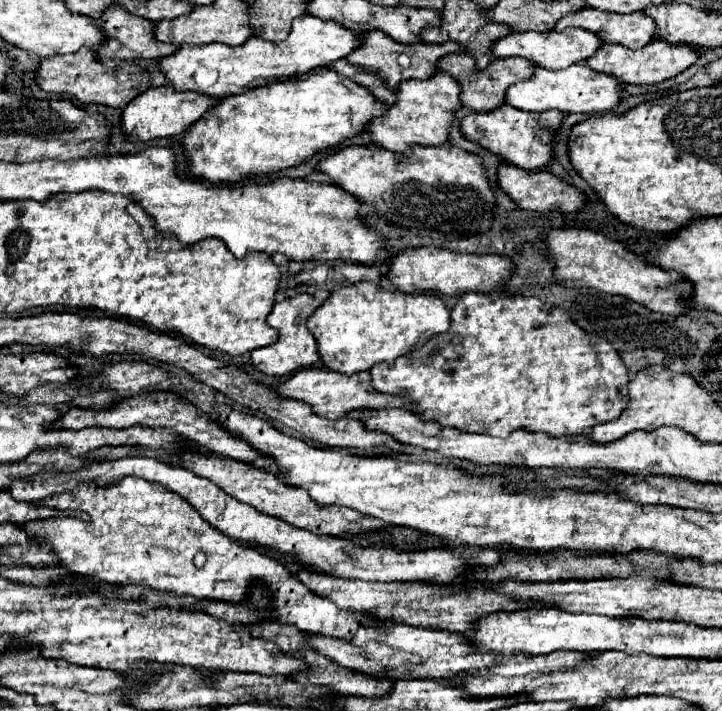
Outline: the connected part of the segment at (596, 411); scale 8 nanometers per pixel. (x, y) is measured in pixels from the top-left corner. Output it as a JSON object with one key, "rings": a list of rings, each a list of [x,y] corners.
{"rings":[[[466,292],[458,298],[456,306],[450,312],[452,316],[452,324],[450,330],[446,334],[440,336],[432,336],[422,348],[412,350],[410,354],[404,354],[392,362],[380,362],[376,366],[370,368],[370,376],[372,376],[372,386],[384,394],[396,394],[396,396],[408,396],[408,400],[416,400],[416,404],[420,404],[420,412],[416,412],[422,420],[432,420],[438,422],[442,428],[458,428],[464,432],[486,432],[498,438],[506,438],[512,430],[516,428],[526,428],[532,432],[544,432],[550,436],[566,436],[566,434],[582,434],[586,430],[590,430],[596,424],[602,422],[610,422],[616,420],[620,416],[620,412],[624,410],[626,402],[628,402],[628,370],[622,362],[622,358],[618,356],[618,352],[612,348],[610,342],[606,342],[602,336],[598,334],[586,334],[582,328],[578,328],[570,316],[550,304],[540,302],[538,298],[526,298],[526,296],[510,296],[504,292]]]}

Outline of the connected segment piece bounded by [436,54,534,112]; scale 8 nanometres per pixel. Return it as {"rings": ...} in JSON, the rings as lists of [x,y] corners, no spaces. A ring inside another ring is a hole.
{"rings":[[[448,54],[444,58],[438,60],[438,70],[448,72],[450,76],[454,76],[454,80],[460,84],[462,94],[460,94],[460,102],[474,110],[474,112],[490,112],[494,108],[498,108],[504,102],[504,92],[508,90],[508,86],[526,80],[532,76],[532,68],[534,64],[524,60],[524,58],[494,58],[488,68],[484,70],[476,70],[474,68],[474,58],[468,54]]]}

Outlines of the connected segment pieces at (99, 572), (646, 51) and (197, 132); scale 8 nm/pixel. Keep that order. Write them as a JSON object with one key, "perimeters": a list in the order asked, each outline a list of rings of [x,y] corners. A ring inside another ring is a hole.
{"perimeters":[[[[124,476],[124,480],[118,480],[108,488],[80,484],[80,488],[74,488],[72,492],[48,496],[48,500],[38,500],[36,504],[68,510],[72,514],[22,524],[20,528],[28,534],[30,542],[34,546],[50,546],[62,566],[70,568],[72,574],[86,576],[94,582],[144,584],[180,596],[188,594],[194,598],[240,602],[248,594],[248,586],[256,580],[266,584],[272,592],[272,618],[296,624],[302,632],[350,640],[356,634],[358,624],[368,626],[374,622],[364,614],[338,608],[334,602],[318,598],[300,584],[282,562],[212,528],[184,498],[160,484]],[[76,514],[88,514],[90,520]]],[[[654,38],[644,48],[638,48],[638,50],[630,50],[622,44],[600,44],[600,52],[596,52],[596,56],[590,56],[588,60],[584,60],[584,64],[588,64],[596,72],[616,76],[622,84],[658,84],[666,78],[672,78],[672,76],[684,72],[696,60],[698,60],[698,52],[694,48],[684,46],[684,44],[676,46],[666,40]]],[[[314,68],[294,80],[274,80],[266,86],[252,88],[240,96],[228,96],[214,104],[206,116],[190,124],[184,132],[184,154],[188,158],[190,174],[210,182],[238,182],[248,176],[278,172],[300,164],[320,150],[328,150],[346,138],[362,132],[362,128],[376,116],[382,116],[386,104],[378,102],[366,88],[354,84],[350,78],[336,74],[330,68]]]]}

